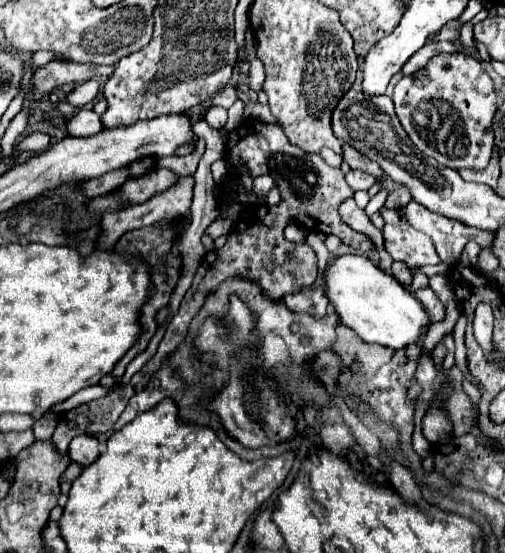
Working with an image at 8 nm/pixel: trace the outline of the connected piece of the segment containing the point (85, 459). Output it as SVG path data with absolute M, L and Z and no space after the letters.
M76 436L68 446L68 456L80 466L88 466L98 458L98 440L94 436Z

